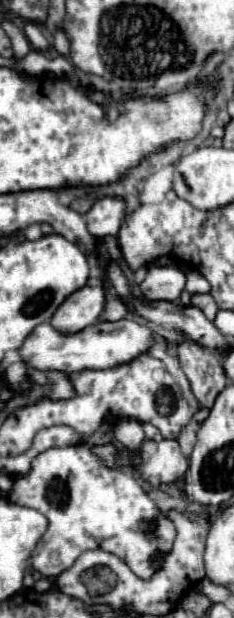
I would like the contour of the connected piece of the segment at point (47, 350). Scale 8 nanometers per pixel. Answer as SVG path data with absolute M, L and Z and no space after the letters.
M123 318L119 322L97 322L77 334L67 334L67 336L53 330L51 324L41 324L33 330L33 334L29 334L25 344L19 348L19 354L29 368L59 370L65 374L73 374L85 368L101 370L101 368L113 368L113 366L125 364L137 358L139 354L147 352L149 346L159 340L165 340L165 338L155 336L151 330L135 324L129 318Z

